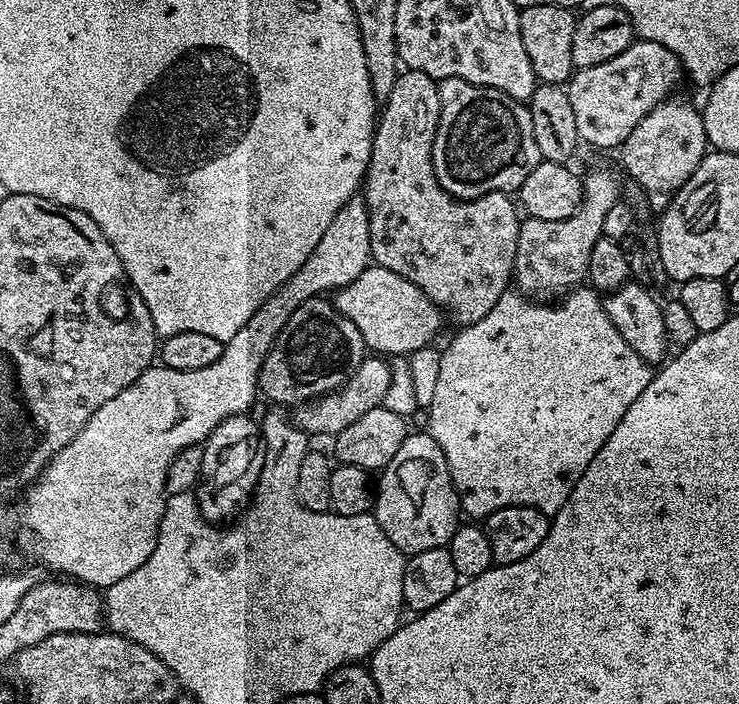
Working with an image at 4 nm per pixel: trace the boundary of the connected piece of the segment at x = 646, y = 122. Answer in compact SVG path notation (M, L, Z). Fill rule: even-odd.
M664 100L630 134L618 149L620 160L628 171L628 176L640 188L648 192L675 193L698 170L702 158L709 151L710 145L704 129L704 117L701 109L688 100Z

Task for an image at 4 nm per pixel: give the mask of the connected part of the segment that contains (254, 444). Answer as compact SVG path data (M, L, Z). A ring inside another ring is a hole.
M248 414L227 416L202 445L202 479L194 495L200 513L214 524L235 521L248 507L256 490L263 466L264 437L261 436L261 425L250 417Z

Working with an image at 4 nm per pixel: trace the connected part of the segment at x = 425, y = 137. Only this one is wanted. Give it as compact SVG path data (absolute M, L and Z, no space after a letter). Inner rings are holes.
M411 70L401 71L394 82L394 90L390 92L387 100L383 103L382 113L379 115L376 122L376 130L372 133L372 153L370 154L368 170L362 185L362 195L364 197L364 205L368 208L368 217L370 218L372 260L375 261L379 267L385 268L386 270L394 270L394 274L402 274L402 278L414 282L414 286L418 286L434 301L434 303L439 304L441 309L446 310L447 315L449 312L449 314L457 320L457 325L467 326L474 322L478 322L482 318L486 318L486 314L490 314L490 310L494 310L498 298L502 298L502 294L509 291L516 270L518 234L520 233L522 216L518 211L517 201L507 192L491 192L485 196L478 197L477 200L455 200L449 192L442 190L442 186L434 174L434 162L432 161L432 147L434 146L434 138L438 130L439 117L439 83L431 80L426 74L422 74L421 72L414 72Z

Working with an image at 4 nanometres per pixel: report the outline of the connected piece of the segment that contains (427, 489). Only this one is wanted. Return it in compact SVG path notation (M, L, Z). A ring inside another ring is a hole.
M427 431L409 434L398 446L398 454L379 473L374 519L382 526L386 538L405 554L445 547L461 527L460 499L446 466L446 454L442 454L438 442Z

